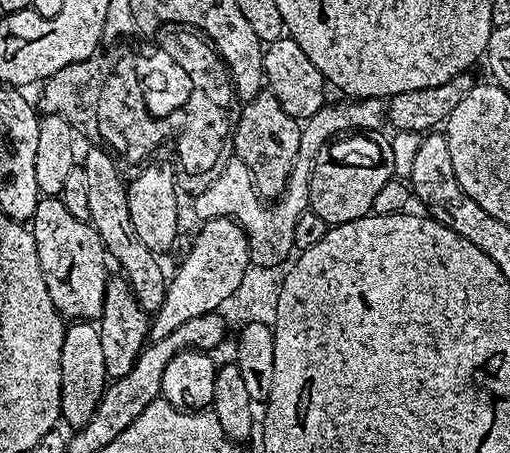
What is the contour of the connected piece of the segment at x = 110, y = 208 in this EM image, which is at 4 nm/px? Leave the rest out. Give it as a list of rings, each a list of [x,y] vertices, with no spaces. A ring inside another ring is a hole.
[[[108,150],[89,151],[85,160],[80,160],[79,166],[83,169],[83,177],[87,181],[87,209],[88,222],[99,233],[103,241],[108,258],[113,259],[121,266],[120,274],[131,285],[131,293],[135,293],[135,301],[147,313],[155,312],[159,305],[163,305],[163,297],[167,286],[167,271],[161,268],[158,256],[135,233],[135,225],[131,221],[129,208],[129,192],[126,180],[121,180],[121,171],[117,168],[118,160]]]

